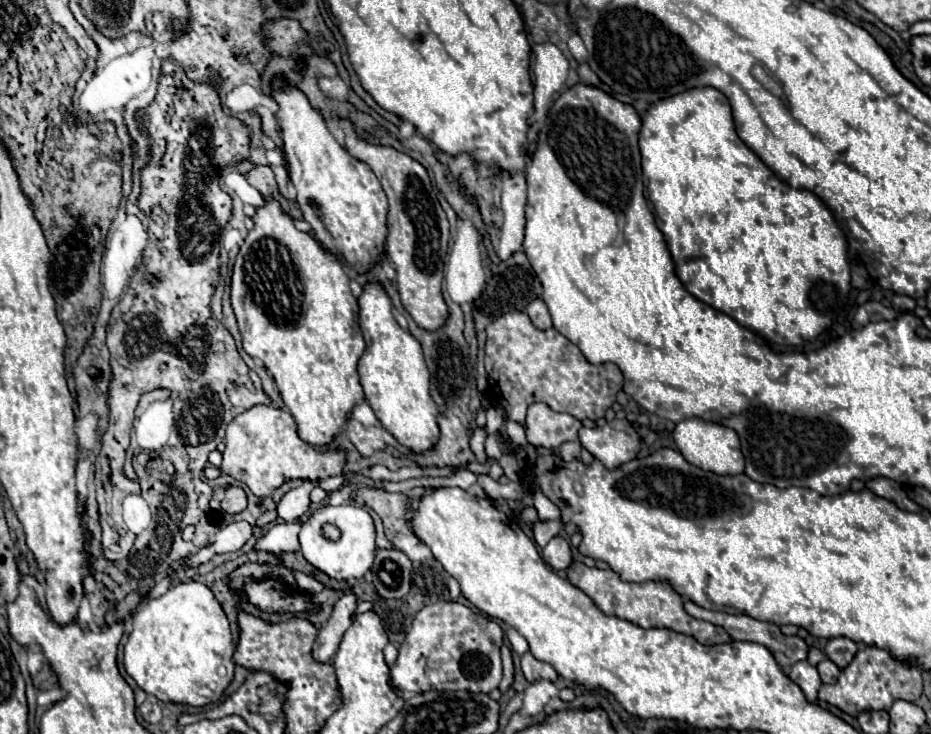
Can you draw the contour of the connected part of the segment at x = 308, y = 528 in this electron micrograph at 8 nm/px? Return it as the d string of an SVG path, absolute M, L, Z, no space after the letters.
M348 503L338 507L324 505L302 523L298 537L300 537L304 559L332 579L338 581L342 579L346 581L352 577L360 579L370 571L374 563L376 531L374 531L374 521L364 507L356 507Z

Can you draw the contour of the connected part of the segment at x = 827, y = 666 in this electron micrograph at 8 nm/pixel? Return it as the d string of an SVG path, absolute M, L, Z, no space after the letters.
M824 659L822 663L818 663L818 673L822 677L822 683L834 683L840 675L840 669L830 659Z

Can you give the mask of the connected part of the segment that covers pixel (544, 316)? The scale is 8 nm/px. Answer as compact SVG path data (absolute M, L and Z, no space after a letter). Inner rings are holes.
M534 299L528 307L526 307L526 313L528 317L532 319L532 323L538 327L538 329L550 329L552 327L552 317L550 317L550 311L546 307L546 303L542 299Z

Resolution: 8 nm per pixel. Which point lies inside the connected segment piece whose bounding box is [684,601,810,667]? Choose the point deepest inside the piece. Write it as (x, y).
(787, 650)

